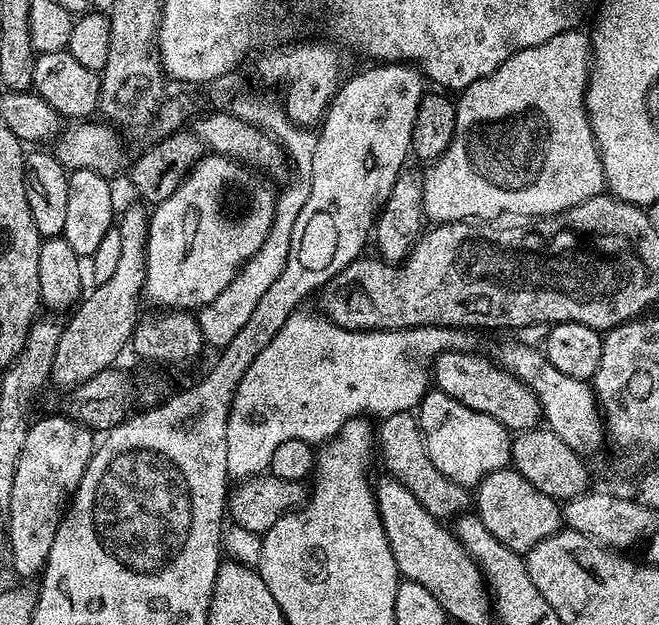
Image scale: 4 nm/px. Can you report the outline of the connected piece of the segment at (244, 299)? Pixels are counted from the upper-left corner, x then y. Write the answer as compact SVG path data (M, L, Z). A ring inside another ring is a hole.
M236 92L232 96L230 108L240 118L251 124L259 125L281 145L287 156L290 172L292 170L292 181L284 189L282 187L279 189L274 222L270 226L270 234L266 234L266 242L262 242L258 254L254 254L247 260L234 278L234 282L230 282L230 286L226 286L226 290L222 290L222 294L218 294L218 298L214 298L214 302L199 309L198 319L205 345L212 347L213 344L216 350L223 350L230 342L234 342L238 330L242 330L242 326L246 326L246 322L250 322L250 314L254 314L254 306L258 306L262 294L266 294L266 290L270 290L270 285L276 281L278 274L282 274L282 270L286 266L289 258L290 234L294 234L294 222L298 222L298 214L302 210L302 206L306 206L306 198L310 198L314 146L317 137L317 133L311 127L294 123L284 111L284 105L277 97L275 100L274 97L267 96L264 92L250 94Z

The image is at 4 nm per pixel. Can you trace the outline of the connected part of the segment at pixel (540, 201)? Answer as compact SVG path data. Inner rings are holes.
M580 30L554 34L550 42L542 42L542 46L530 46L526 50L518 50L494 74L466 86L455 101L456 117L454 118L454 134L447 150L431 165L429 172L423 173L424 190L422 203L424 214L429 221L436 224L455 224L457 222L496 222L499 216L528 216L524 218L543 218L556 216L568 208L578 206L590 198L601 195L605 191L604 167L600 161L600 151L588 121L588 107L584 105L584 90L588 86L590 71L590 40Z

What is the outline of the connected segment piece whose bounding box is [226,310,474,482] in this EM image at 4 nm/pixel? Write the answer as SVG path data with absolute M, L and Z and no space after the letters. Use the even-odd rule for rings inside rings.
M304 311L293 312L282 326L282 330L278 330L278 334L274 334L274 338L268 343L266 350L262 350L258 354L258 358L254 358L254 362L250 362L238 390L232 396L232 409L226 422L226 466L228 467L228 475L233 481L239 482L249 476L267 473L274 458L274 450L278 450L278 446L283 440L327 442L339 436L342 426L354 418L383 418L390 414L412 412L419 409L420 399L430 391L430 369L436 357L441 356L444 352L472 352L474 348L472 346L473 333L466 328L443 328L437 324L431 324L425 328L402 328L387 332L359 332L358 330L343 328L327 318L321 318L319 315L316 317L314 313Z

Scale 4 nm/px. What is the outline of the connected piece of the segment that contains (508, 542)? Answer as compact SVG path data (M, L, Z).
M509 466L490 474L474 488L474 511L482 526L510 550L527 554L542 538L550 538L562 528L562 508L551 496L542 494L538 486L530 486L522 474Z

